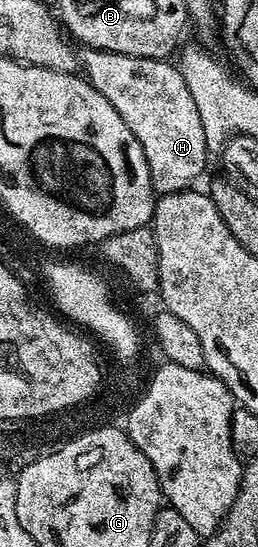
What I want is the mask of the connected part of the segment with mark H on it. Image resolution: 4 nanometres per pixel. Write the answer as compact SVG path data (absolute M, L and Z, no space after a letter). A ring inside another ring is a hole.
M85 47L79 53L78 60L82 65L83 75L88 83L98 90L118 110L122 122L138 138L138 146L142 146L142 154L146 154L146 166L150 170L152 191L156 194L169 192L186 192L193 187L192 184L204 172L204 163L208 160L210 149L206 142L206 130L202 130L202 118L198 118L198 109L194 104L193 95L180 73L179 67L167 59L138 58L137 56L123 56L107 52L101 48Z

